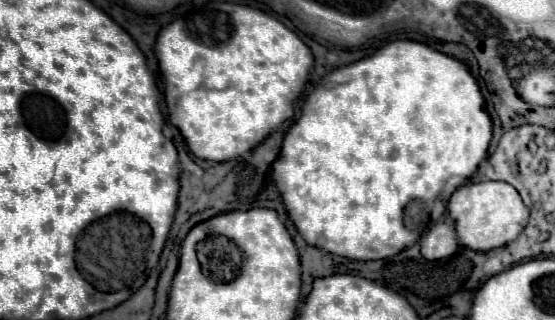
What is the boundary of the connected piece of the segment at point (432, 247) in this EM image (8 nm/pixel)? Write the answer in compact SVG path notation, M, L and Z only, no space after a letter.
M437 222L421 240L421 254L427 260L443 260L455 254L457 250L457 236L451 224Z

